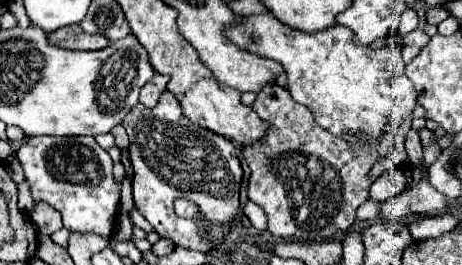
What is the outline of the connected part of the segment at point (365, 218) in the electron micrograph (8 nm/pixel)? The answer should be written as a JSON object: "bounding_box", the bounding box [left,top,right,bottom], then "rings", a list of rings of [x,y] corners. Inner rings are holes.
{"bounding_box":[357,200,379,222],"rings":[[[367,200],[365,204],[361,204],[361,206],[357,208],[357,220],[359,220],[359,222],[369,222],[369,220],[377,218],[377,212],[379,212],[379,204]]]}

